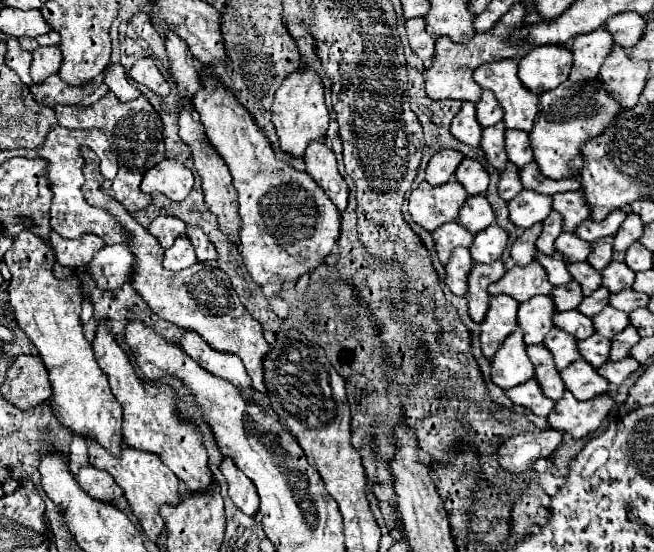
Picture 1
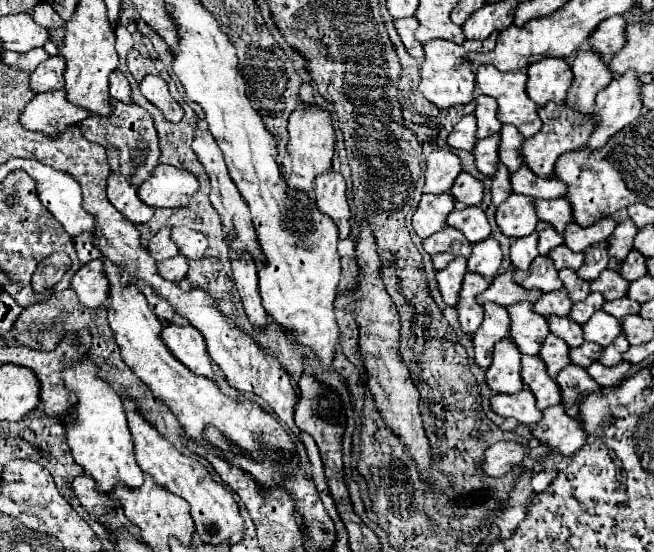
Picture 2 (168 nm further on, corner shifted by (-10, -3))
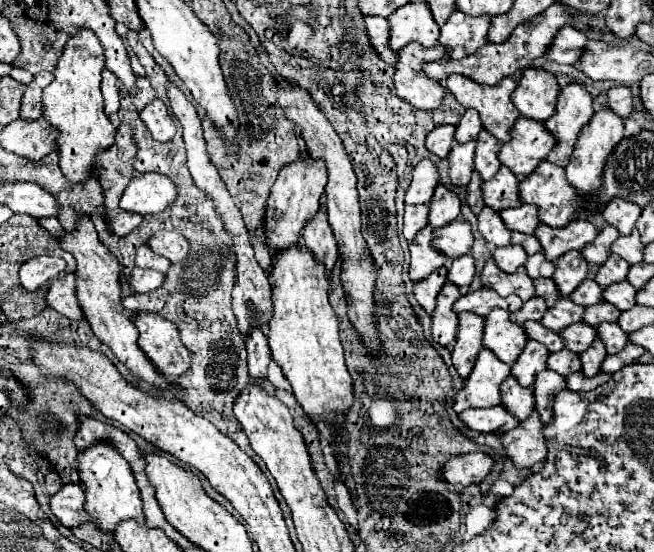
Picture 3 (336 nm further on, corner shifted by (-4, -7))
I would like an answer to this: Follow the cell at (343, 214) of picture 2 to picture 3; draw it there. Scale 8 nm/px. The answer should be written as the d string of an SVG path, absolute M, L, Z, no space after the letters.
M321 209L311 223L303 231L303 247L313 253L313 257L325 265L327 277L331 275L331 269L339 257L337 241L331 233L331 225L327 221L327 213Z

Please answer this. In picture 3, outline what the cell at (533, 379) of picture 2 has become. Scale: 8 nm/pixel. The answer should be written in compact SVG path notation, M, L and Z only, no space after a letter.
M507 377L501 385L501 405L505 405L505 409L509 409L509 413L513 413L513 417L517 417L519 421L523 421L525 417L529 417L529 413L533 411L533 391L527 387L521 387L513 377Z

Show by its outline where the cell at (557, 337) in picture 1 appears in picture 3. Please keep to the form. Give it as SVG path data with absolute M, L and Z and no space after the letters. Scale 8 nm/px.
M527 341L521 357L517 357L517 361L511 367L511 377L517 377L519 385L531 387L535 381L535 373L547 367L547 357L549 351L545 349L545 345L537 341Z

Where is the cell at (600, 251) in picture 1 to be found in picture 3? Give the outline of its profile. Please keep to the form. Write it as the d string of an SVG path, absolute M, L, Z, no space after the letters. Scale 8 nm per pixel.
M569 251L555 261L553 281L557 289L561 289L561 297L569 297L571 291L587 277L587 263L581 259L579 251Z

